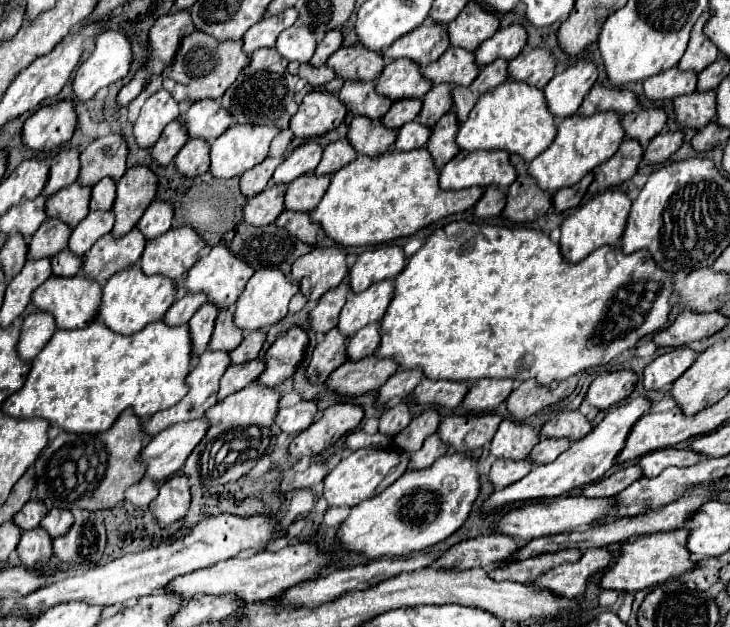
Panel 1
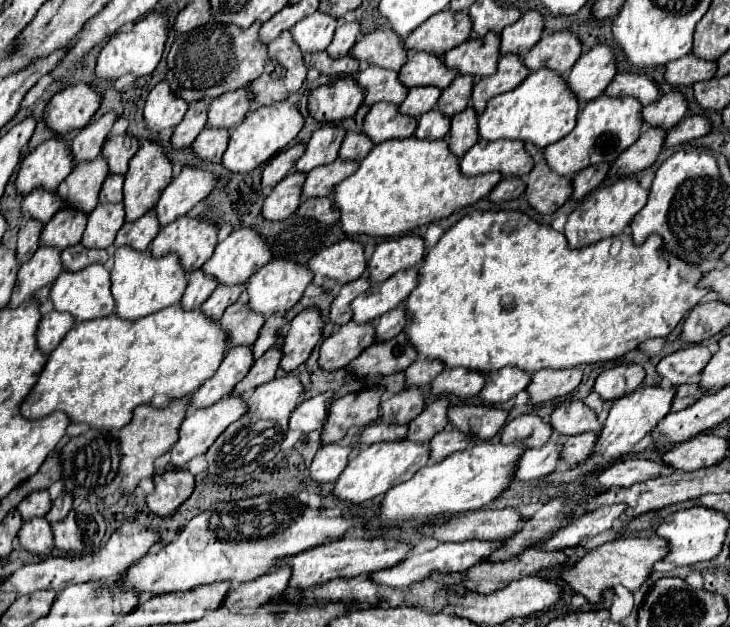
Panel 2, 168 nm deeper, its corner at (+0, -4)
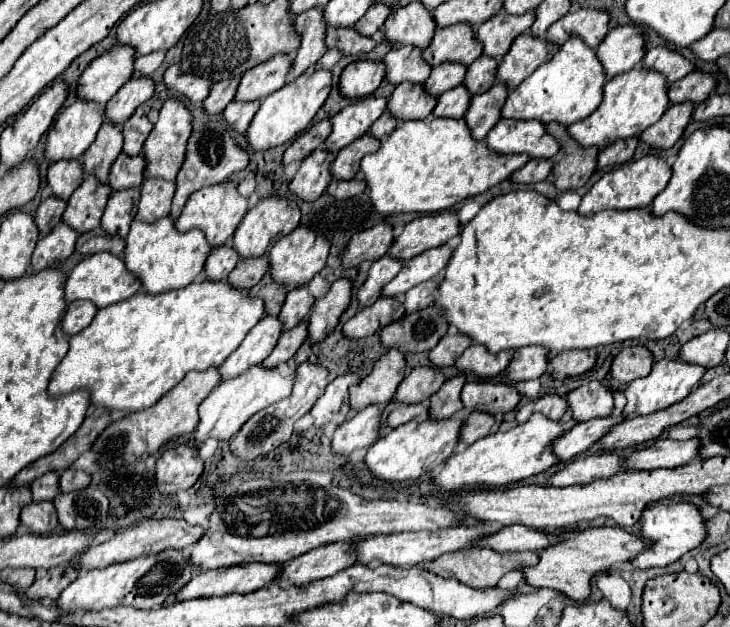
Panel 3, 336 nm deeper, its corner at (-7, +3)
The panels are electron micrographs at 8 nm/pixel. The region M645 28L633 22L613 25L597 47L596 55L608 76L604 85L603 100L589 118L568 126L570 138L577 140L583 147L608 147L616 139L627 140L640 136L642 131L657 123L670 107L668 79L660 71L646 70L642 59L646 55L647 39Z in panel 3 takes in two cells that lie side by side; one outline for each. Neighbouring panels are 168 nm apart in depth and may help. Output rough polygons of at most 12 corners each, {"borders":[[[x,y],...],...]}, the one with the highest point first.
{"borders":[[[611,26],[596,50],[608,78],[642,64],[645,28]],[[660,71],[608,78],[599,107],[568,126],[600,150],[640,136],[670,107]]]}

